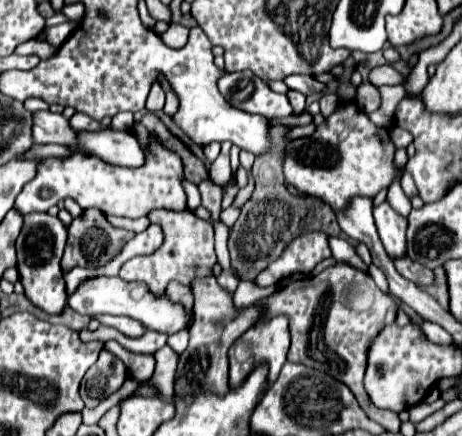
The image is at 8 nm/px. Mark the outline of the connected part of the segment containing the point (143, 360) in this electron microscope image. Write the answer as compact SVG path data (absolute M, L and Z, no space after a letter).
M114 340L105 342L104 349L120 358L124 362L129 375L136 381L147 381L153 375L156 364L153 355L135 354Z

